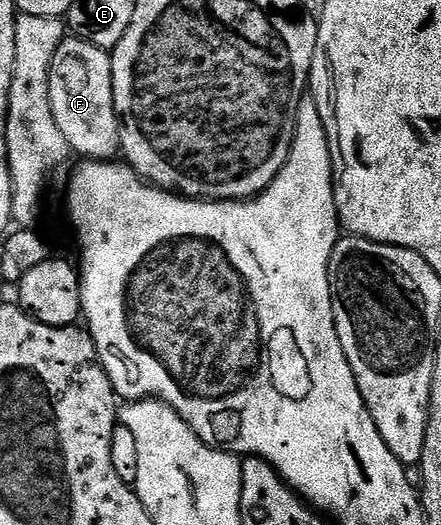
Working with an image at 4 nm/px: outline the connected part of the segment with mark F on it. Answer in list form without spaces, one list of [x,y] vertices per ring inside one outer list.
[[[67,37],[59,45],[59,49],[55,49],[55,57],[51,61],[49,96],[51,97],[51,113],[55,113],[55,125],[59,125],[59,133],[63,133],[70,152],[74,156],[82,155],[80,158],[85,161],[109,161],[120,152],[121,121],[115,109],[113,57],[110,52],[82,39]]]

